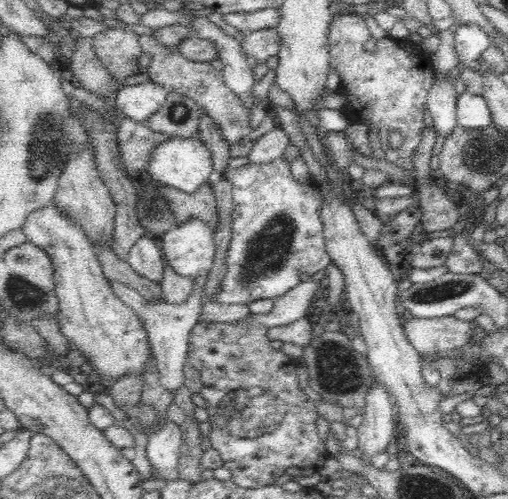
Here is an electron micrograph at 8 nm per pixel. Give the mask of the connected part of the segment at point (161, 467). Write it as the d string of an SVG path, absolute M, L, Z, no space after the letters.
M171 421L160 431L149 435L146 458L154 469L155 478L168 481L178 478L177 469L182 444L183 436L180 428Z

